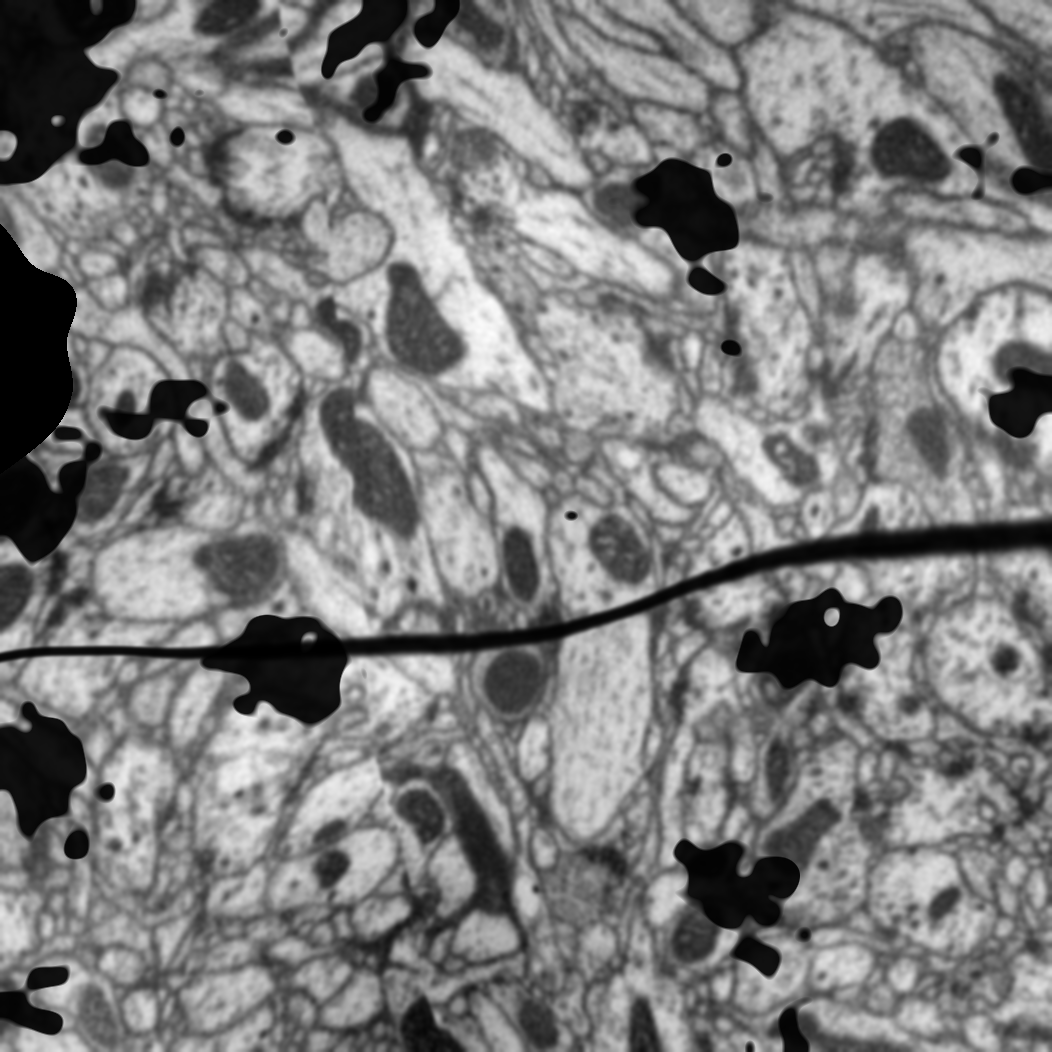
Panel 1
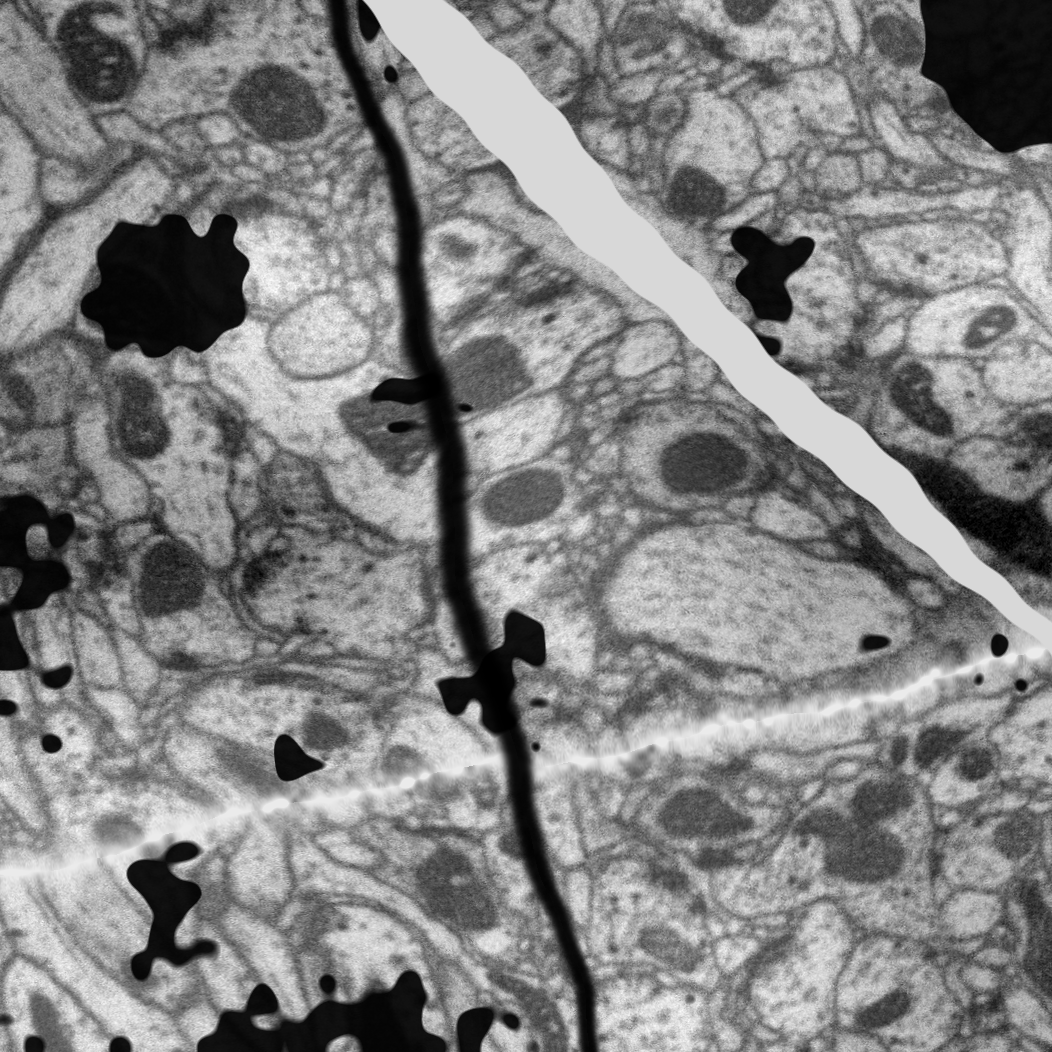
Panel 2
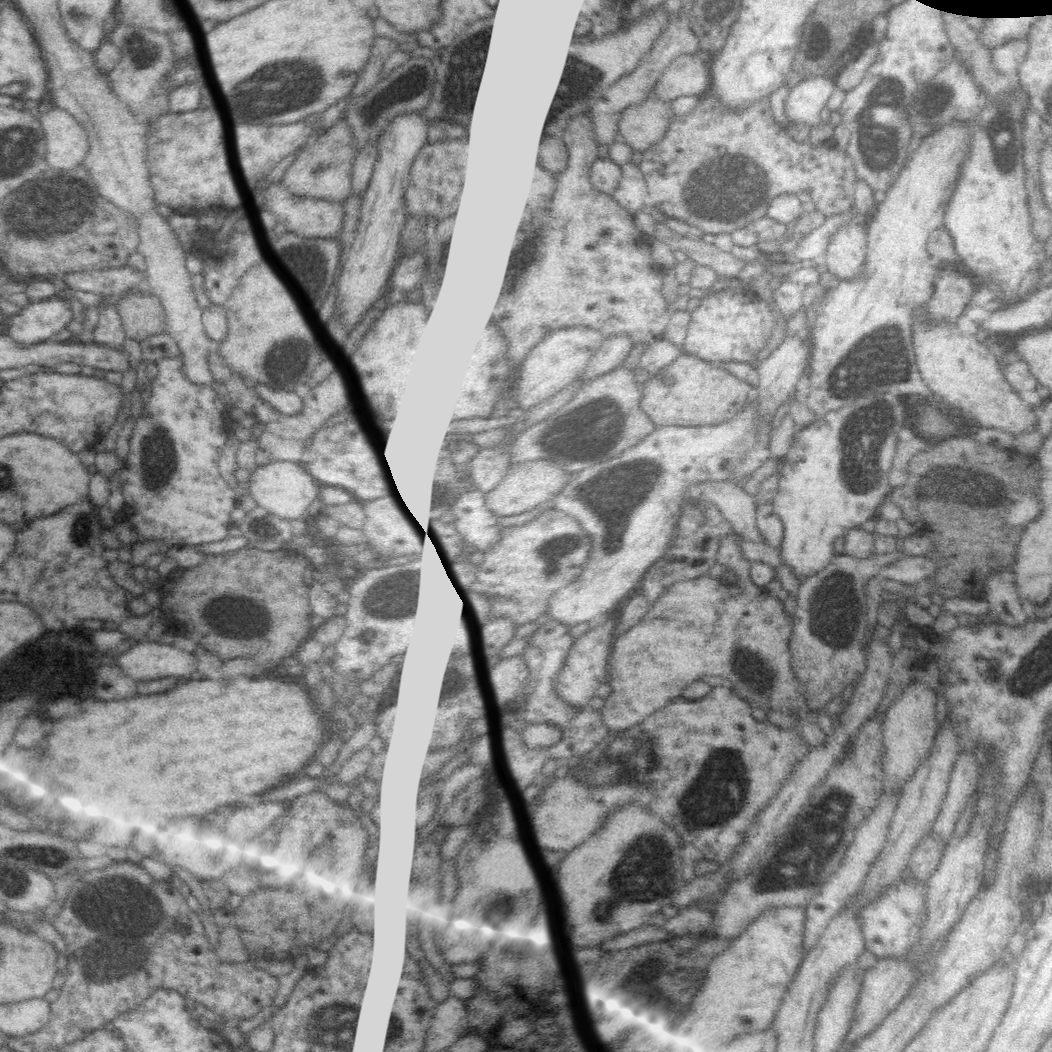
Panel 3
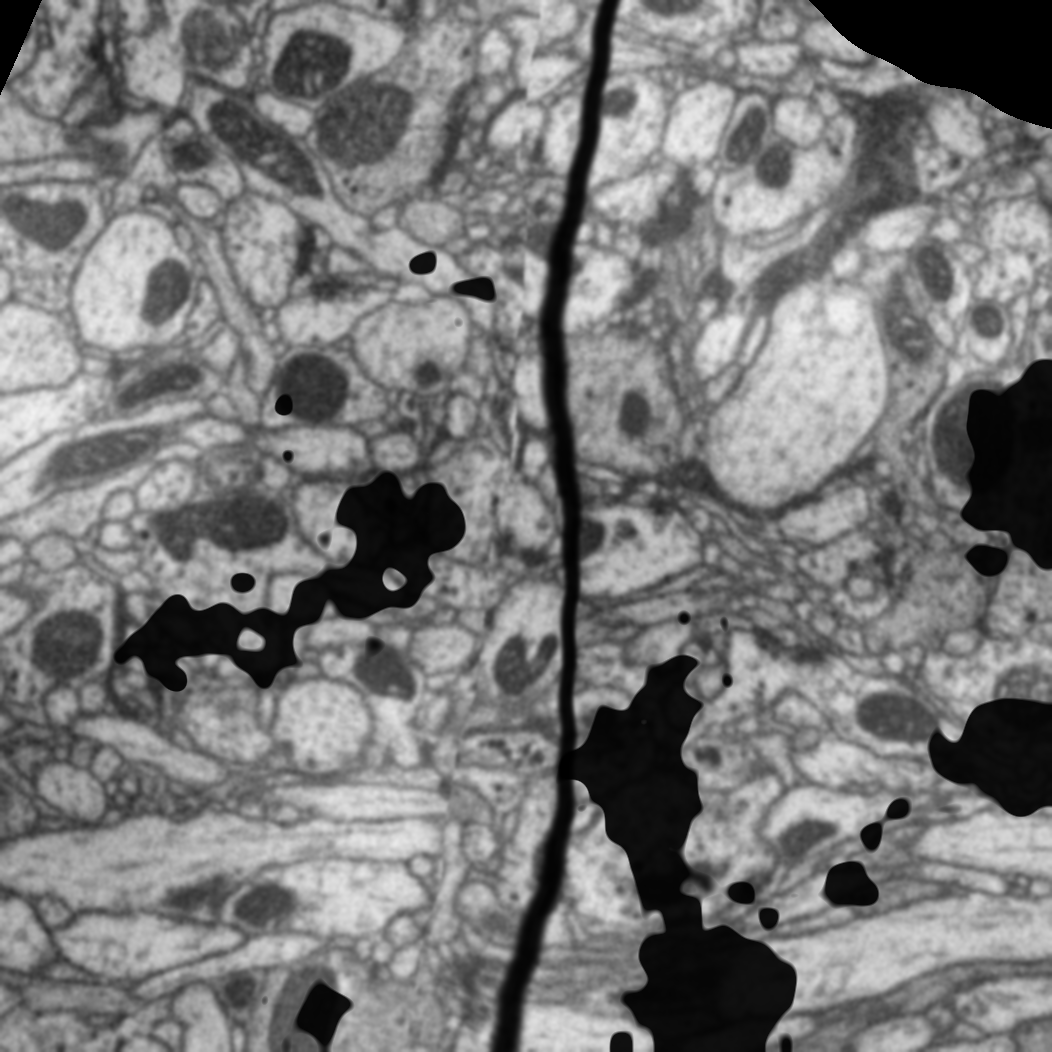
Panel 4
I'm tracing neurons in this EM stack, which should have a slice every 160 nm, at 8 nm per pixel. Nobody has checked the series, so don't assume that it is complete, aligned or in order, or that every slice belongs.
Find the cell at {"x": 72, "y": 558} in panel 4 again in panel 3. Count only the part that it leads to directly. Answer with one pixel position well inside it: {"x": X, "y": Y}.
{"x": 640, "y": 126}

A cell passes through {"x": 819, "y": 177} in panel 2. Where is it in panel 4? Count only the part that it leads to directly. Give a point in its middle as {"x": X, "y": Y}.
{"x": 431, "y": 220}

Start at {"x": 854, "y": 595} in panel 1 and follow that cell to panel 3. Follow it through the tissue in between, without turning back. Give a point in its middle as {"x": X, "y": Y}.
{"x": 447, "y": 1029}

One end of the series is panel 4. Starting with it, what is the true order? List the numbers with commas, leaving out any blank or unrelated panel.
4, 3, 2, 1

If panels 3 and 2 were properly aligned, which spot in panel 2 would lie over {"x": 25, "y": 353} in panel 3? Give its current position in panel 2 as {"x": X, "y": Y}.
{"x": 964, "y": 202}

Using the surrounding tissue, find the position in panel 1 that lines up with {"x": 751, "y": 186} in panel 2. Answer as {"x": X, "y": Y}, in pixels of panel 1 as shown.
{"x": 204, "y": 636}

